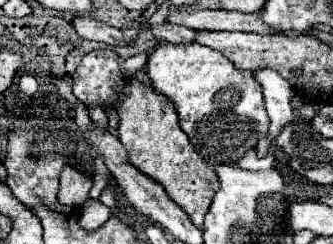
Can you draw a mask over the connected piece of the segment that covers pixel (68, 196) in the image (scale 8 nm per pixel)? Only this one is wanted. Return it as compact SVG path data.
M65 165L61 171L59 201L63 205L75 205L80 208L88 197L91 185L93 185L93 179L87 173L79 171L77 167Z

